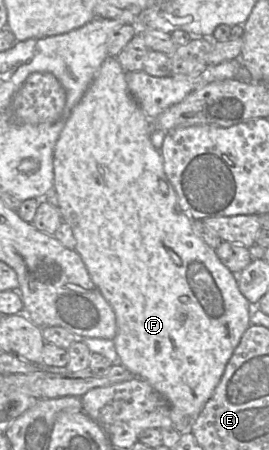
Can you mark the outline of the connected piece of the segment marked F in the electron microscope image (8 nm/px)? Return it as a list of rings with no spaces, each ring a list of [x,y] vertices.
[[[108,56],[103,61],[96,77],[84,93],[81,100],[75,105],[69,118],[67,119],[64,128],[62,129],[60,136],[56,142],[53,156],[53,172],[54,172],[54,186],[53,188],[57,192],[59,199],[59,210],[61,213],[62,221],[70,225],[73,235],[76,240],[75,251],[80,255],[82,261],[84,262],[90,277],[96,287],[99,289],[103,297],[110,304],[116,315],[116,324],[117,324],[117,333],[113,339],[115,349],[118,355],[118,362],[120,362],[124,367],[130,370],[136,377],[145,380],[148,382],[157,392],[159,392],[169,403],[171,407],[171,420],[173,424],[177,423],[192,423],[200,414],[206,402],[211,398],[214,393],[215,388],[219,384],[222,375],[224,373],[225,367],[233,355],[235,348],[238,346],[242,335],[246,329],[250,326],[250,313],[252,312],[252,305],[249,301],[243,296],[238,288],[238,283],[236,279],[236,274],[232,273],[218,258],[215,249],[207,245],[199,236],[195,234],[192,227],[192,219],[186,213],[182,212],[178,208],[178,198],[177,194],[168,180],[164,168],[163,168],[163,158],[160,150],[156,149],[150,139],[151,132],[153,129],[152,120],[146,115],[142,110],[138,102],[134,99],[128,89],[126,82],[126,71],[122,68],[121,64],[116,57]]]

